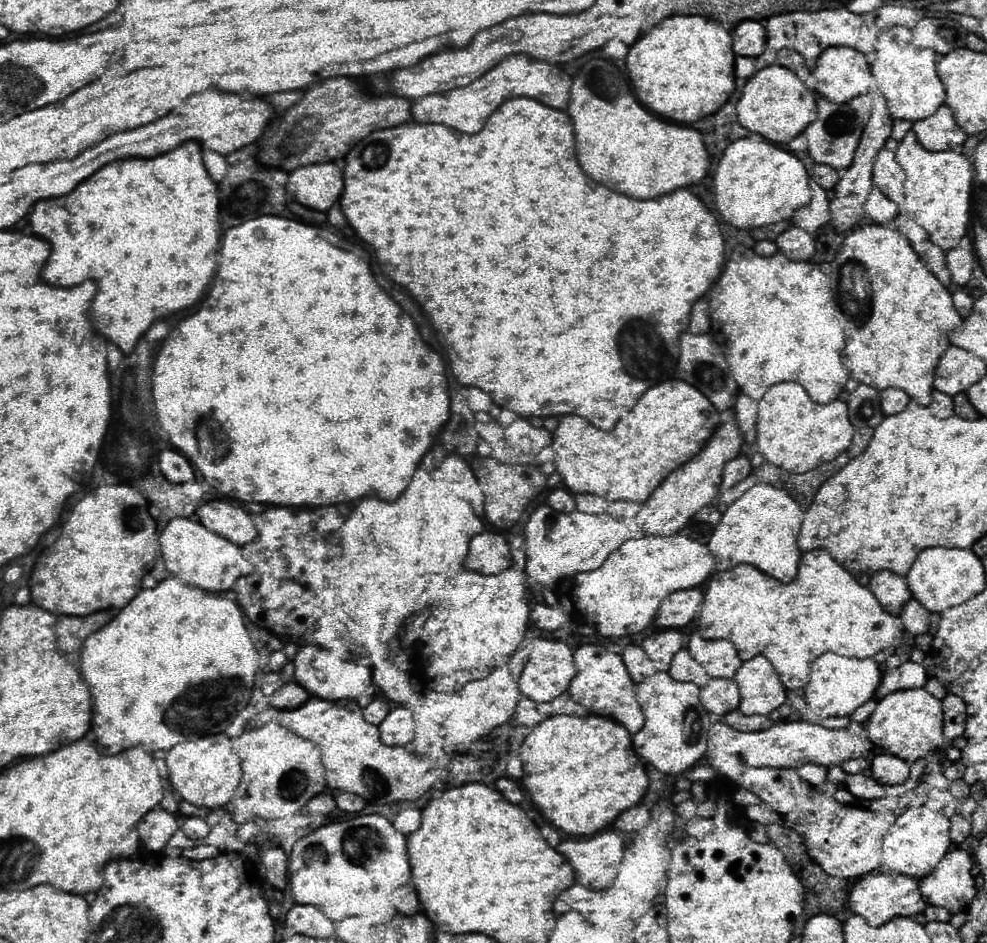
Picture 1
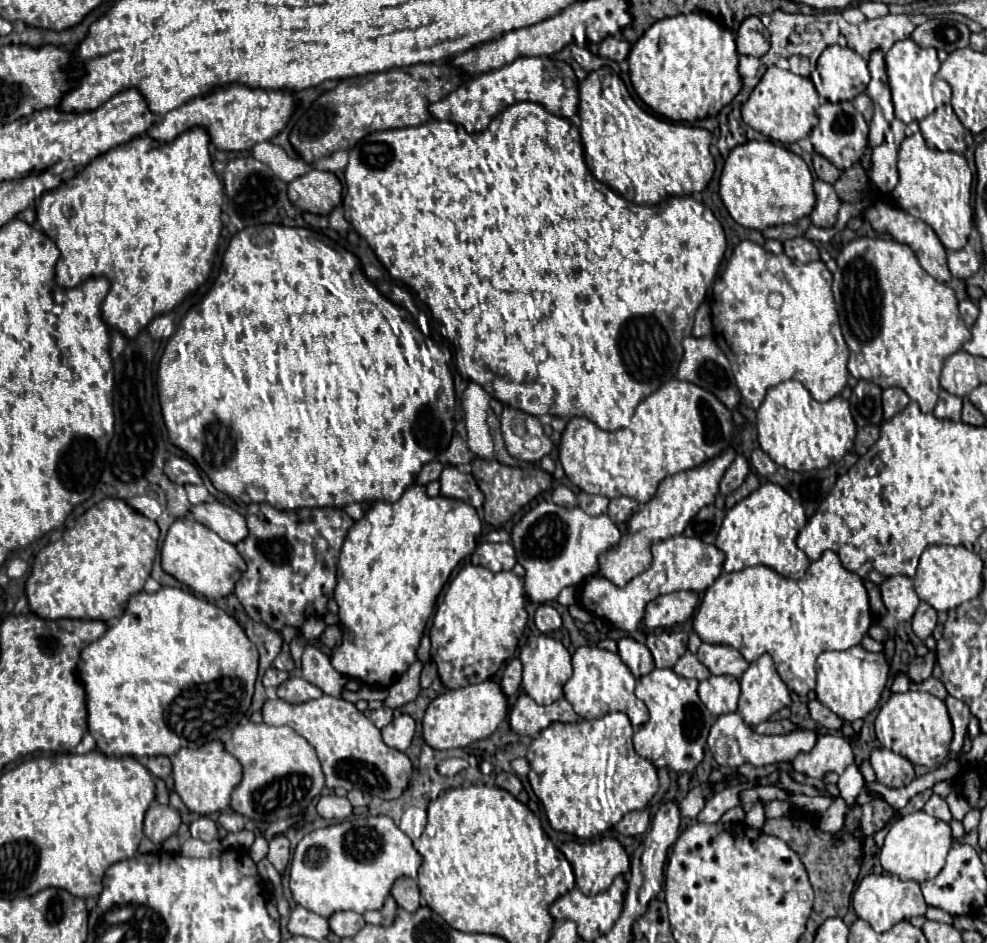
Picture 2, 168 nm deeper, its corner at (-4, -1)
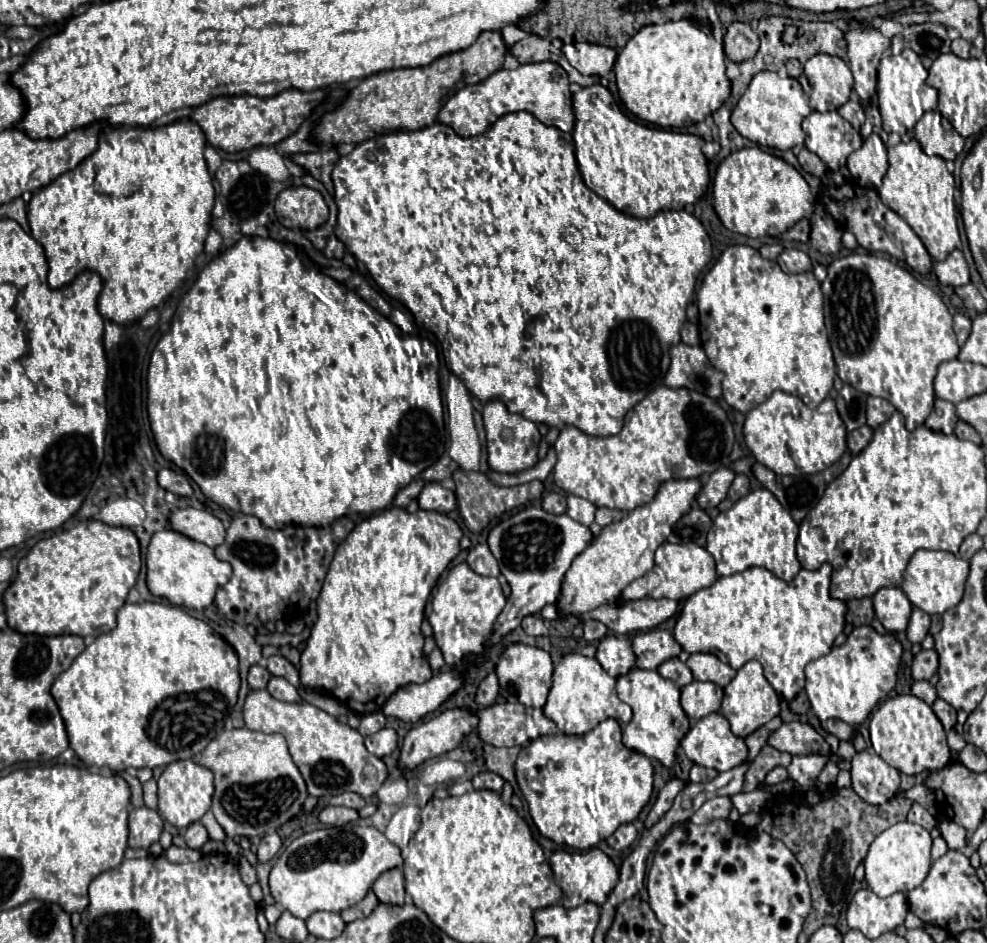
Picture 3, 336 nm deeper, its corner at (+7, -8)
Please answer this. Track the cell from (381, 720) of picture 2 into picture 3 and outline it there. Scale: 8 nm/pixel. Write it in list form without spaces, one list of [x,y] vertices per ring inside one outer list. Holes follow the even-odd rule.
[[[374,711],[374,713],[368,713],[368,715],[362,717],[360,727],[358,727],[358,733],[364,735],[364,737],[368,737],[368,735],[380,731],[384,725],[386,725],[384,713],[382,713],[382,711]]]

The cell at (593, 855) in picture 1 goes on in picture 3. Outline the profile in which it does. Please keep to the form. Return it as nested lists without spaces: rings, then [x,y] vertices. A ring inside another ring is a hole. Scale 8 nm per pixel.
[[[593,847],[588,851],[572,851],[572,853],[558,849],[550,857],[550,865],[556,875],[556,883],[560,885],[562,893],[564,893],[564,907],[578,907],[586,901],[602,905],[606,901],[606,895],[614,889],[614,885],[619,879],[618,867],[598,847]]]

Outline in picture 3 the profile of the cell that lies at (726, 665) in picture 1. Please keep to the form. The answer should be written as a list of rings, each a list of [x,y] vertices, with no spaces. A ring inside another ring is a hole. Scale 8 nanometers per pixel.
[[[692,653],[686,665],[690,667],[696,681],[712,681],[720,687],[726,687],[736,675],[728,663],[722,663],[716,655],[710,653]]]

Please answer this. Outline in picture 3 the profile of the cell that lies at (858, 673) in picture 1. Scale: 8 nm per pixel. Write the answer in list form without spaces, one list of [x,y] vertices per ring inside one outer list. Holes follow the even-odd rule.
[[[856,627],[844,645],[806,665],[806,693],[820,721],[840,719],[848,725],[860,725],[874,705],[896,685],[902,645],[892,633],[880,635],[872,627]]]

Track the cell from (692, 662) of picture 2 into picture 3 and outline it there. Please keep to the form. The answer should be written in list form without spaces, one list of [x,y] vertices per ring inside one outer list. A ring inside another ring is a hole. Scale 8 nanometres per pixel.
[[[678,657],[672,659],[672,661],[664,661],[664,665],[660,665],[658,673],[664,677],[664,679],[670,679],[674,683],[678,683],[680,687],[684,685],[690,685],[694,681],[692,677],[692,671],[686,667],[686,663],[682,663]]]

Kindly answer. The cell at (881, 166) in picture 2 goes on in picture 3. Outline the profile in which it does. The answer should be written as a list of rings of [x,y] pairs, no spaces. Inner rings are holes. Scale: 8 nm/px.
[[[872,133],[864,145],[848,157],[848,169],[858,185],[864,185],[866,189],[880,189],[888,171],[888,159],[886,147],[876,133]]]

